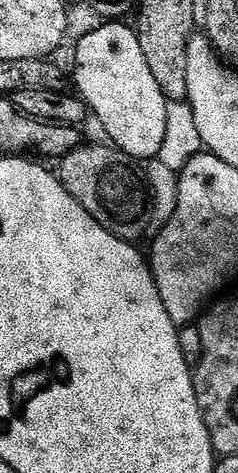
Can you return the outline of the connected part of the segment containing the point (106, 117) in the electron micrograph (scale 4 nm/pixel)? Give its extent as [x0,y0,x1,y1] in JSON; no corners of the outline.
[74,20,169,160]

